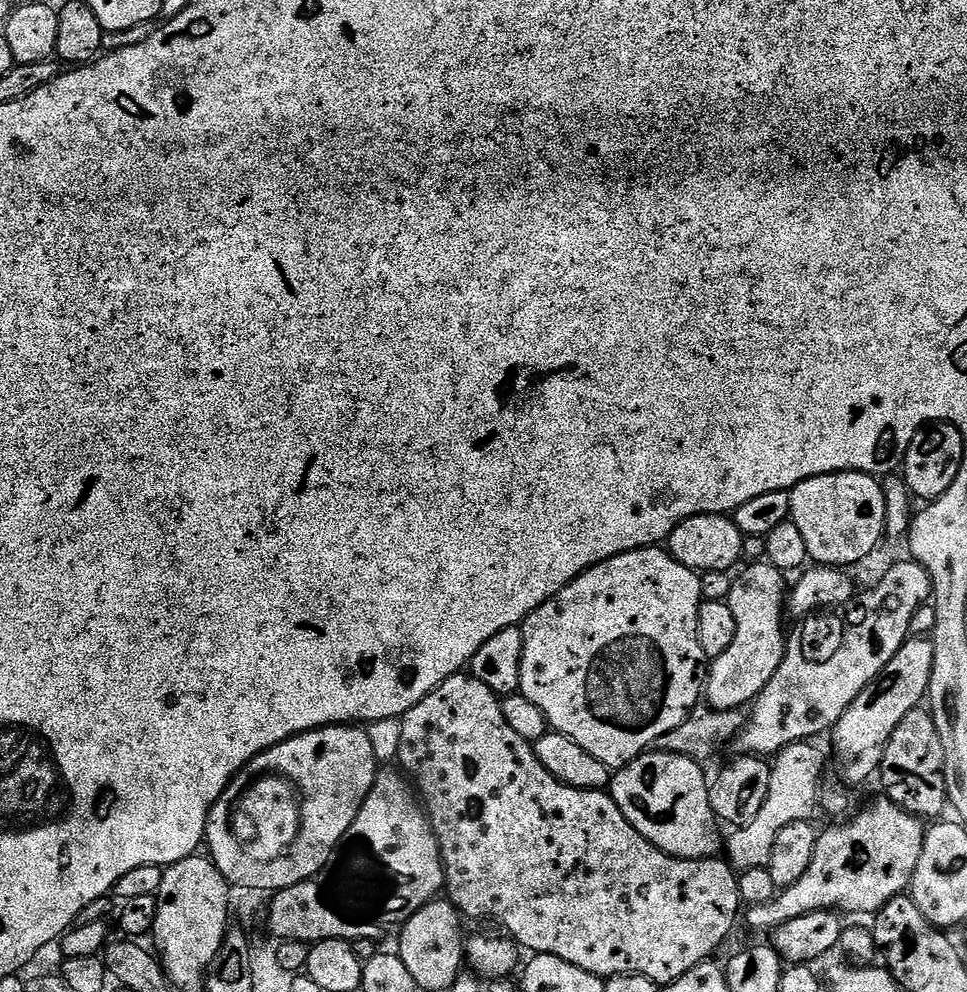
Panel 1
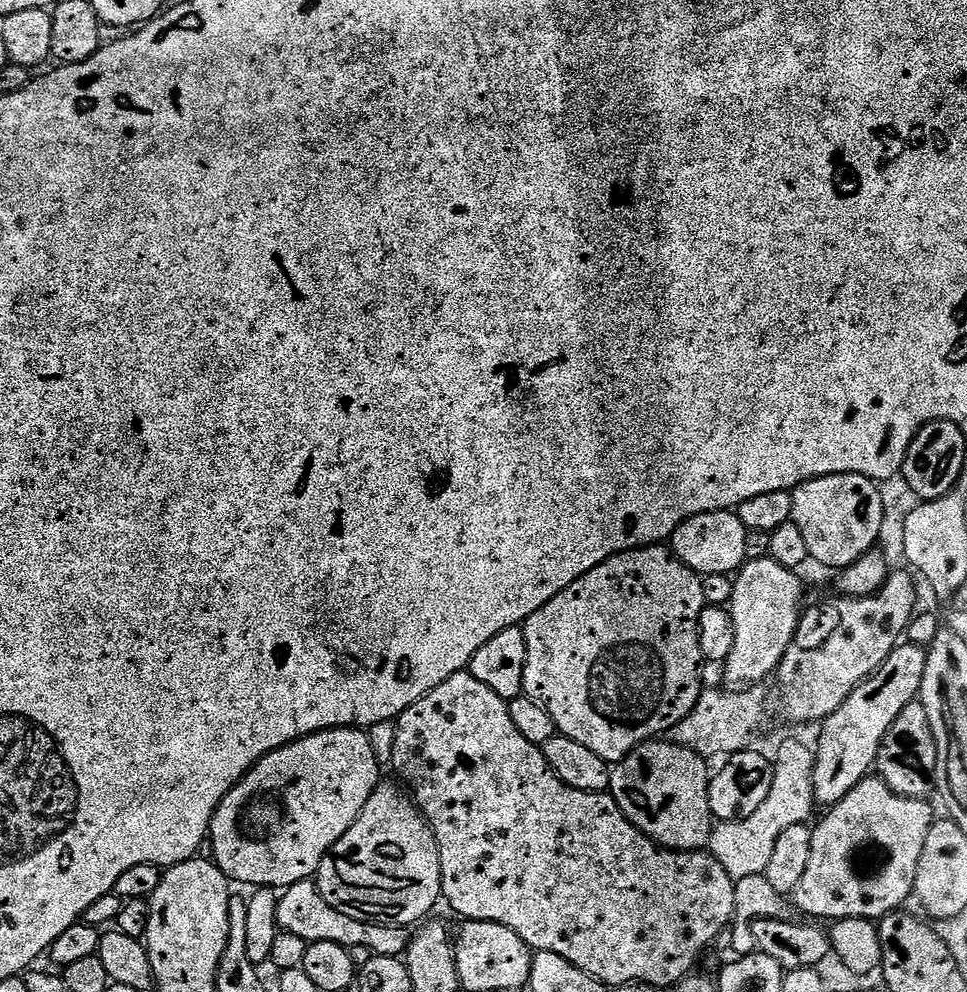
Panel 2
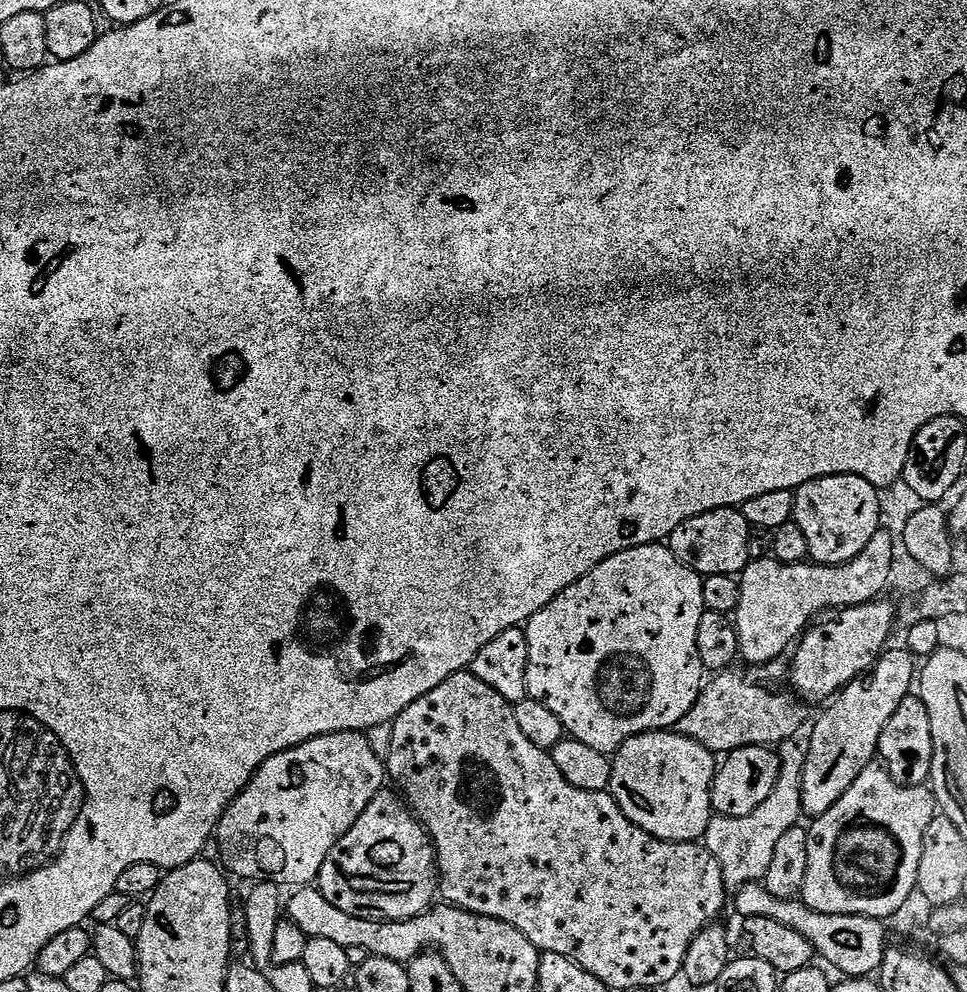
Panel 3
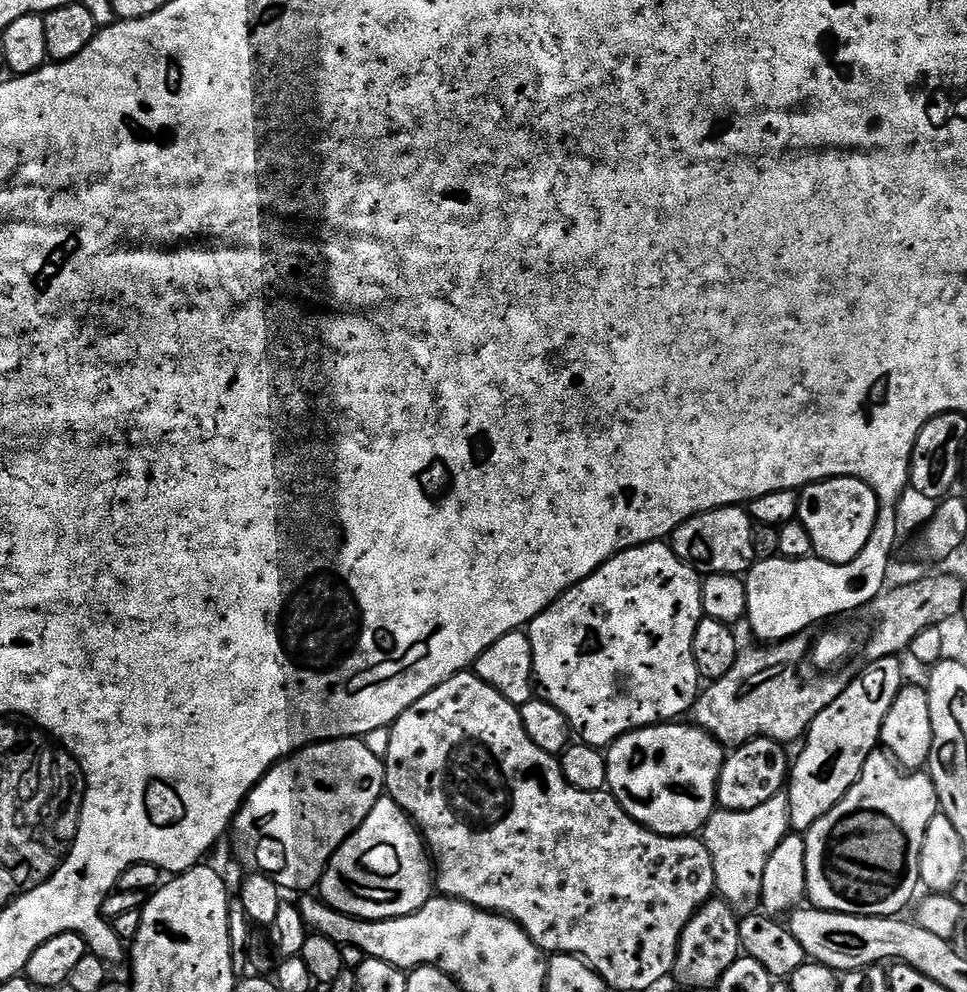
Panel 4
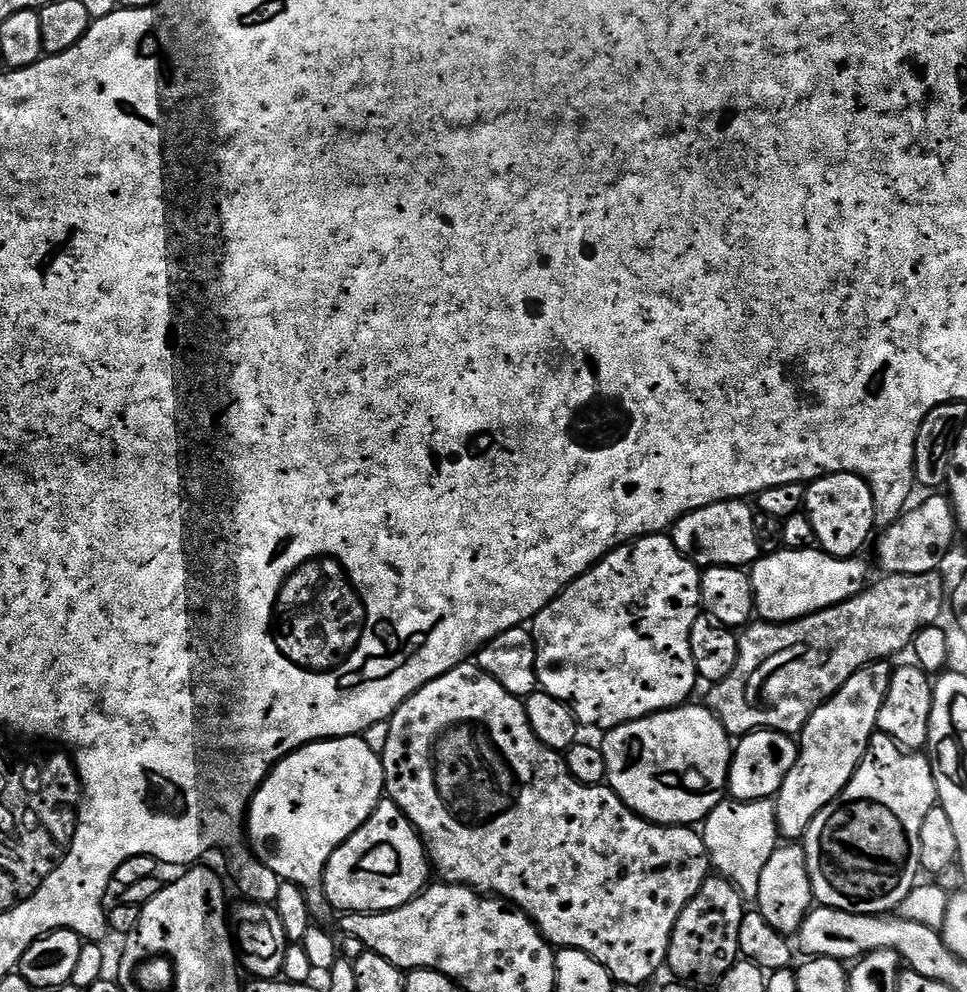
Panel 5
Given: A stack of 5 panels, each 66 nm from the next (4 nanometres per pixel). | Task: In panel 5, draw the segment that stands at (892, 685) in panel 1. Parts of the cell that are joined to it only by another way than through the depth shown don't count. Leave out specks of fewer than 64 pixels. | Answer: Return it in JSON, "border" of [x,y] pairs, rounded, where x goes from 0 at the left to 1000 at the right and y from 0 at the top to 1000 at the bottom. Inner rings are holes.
{"border":[[[917,665],[897,669],[855,706],[834,728],[831,737],[825,742],[823,767],[813,780],[807,797],[800,803],[802,828],[807,842],[812,848],[830,848],[838,829],[847,819],[859,816],[868,807],[873,794],[881,787],[898,749],[907,741],[908,720],[920,696],[923,670]]]}

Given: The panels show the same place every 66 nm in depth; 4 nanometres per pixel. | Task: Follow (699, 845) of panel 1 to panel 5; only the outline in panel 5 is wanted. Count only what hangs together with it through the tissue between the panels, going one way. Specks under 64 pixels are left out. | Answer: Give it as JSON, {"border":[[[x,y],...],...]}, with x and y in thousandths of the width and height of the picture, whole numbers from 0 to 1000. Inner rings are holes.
{"border":[[[704,712],[689,718],[677,718],[663,726],[626,737],[623,757],[627,768],[628,793],[643,804],[659,823],[684,833],[720,833],[745,810],[750,809],[753,781],[759,757],[758,743],[731,712]]]}

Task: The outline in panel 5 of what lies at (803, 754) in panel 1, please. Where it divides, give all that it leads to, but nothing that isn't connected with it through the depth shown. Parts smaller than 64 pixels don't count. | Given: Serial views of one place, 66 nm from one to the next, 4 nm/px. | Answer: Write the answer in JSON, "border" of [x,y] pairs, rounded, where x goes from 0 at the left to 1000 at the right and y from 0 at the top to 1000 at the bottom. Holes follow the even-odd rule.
{"border":[[[798,806],[747,809],[727,827],[726,842],[735,874],[753,887],[770,908],[781,909],[788,877],[809,847],[801,809]]]}

